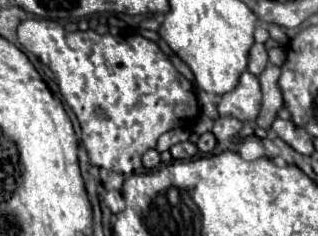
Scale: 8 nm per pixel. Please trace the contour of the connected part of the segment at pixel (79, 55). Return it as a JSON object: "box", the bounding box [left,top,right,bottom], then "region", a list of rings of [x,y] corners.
{"box":[18,18,198,174],"region":[[[32,18],[18,26],[18,40],[56,74],[60,92],[82,126],[82,144],[90,156],[90,162],[98,168],[114,170],[118,174],[132,174],[142,170],[142,154],[154,148],[156,140],[164,132],[172,130],[182,114],[184,120],[192,120],[198,114],[198,102],[194,100],[192,84],[174,68],[158,44],[144,36],[116,38],[111,34],[96,34],[94,30],[66,32],[54,20]]]}

